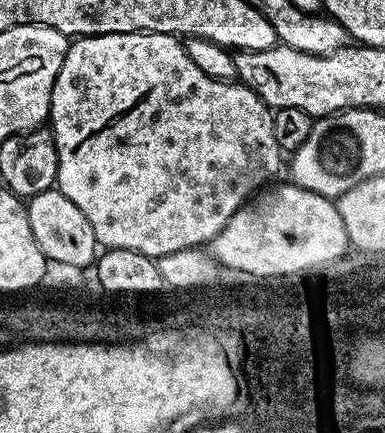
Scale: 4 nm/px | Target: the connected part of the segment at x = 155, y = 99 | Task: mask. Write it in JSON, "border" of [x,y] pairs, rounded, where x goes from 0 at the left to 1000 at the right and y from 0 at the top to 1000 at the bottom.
{"border":[[[270,76],[255,85],[197,88],[164,136],[164,155],[153,155],[127,240],[125,286],[153,358],[145,434],[174,450],[174,460],[184,460],[205,487],[216,487],[226,515],[236,515],[236,533],[247,533],[255,568],[273,575],[361,580],[405,598],[455,580],[540,568],[558,543],[579,533],[600,497],[610,497],[610,487],[621,487],[670,439],[696,430],[730,390],[735,346],[725,330],[714,330],[709,263],[712,254],[644,196],[561,187],[548,182],[548,173],[517,164],[517,155],[496,145],[496,127],[486,127],[478,102],[447,76]]]}

